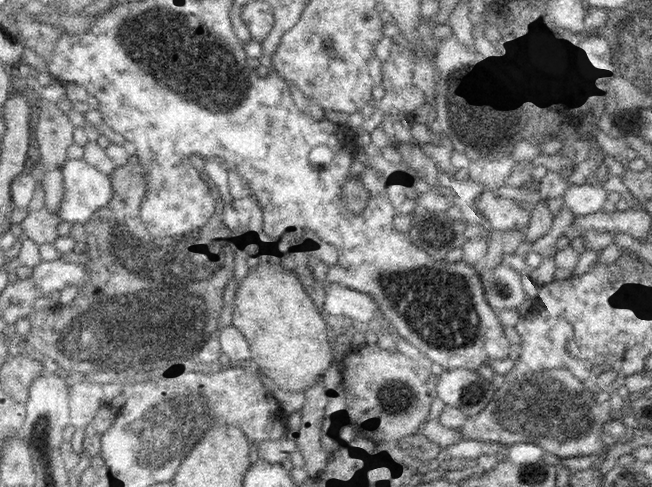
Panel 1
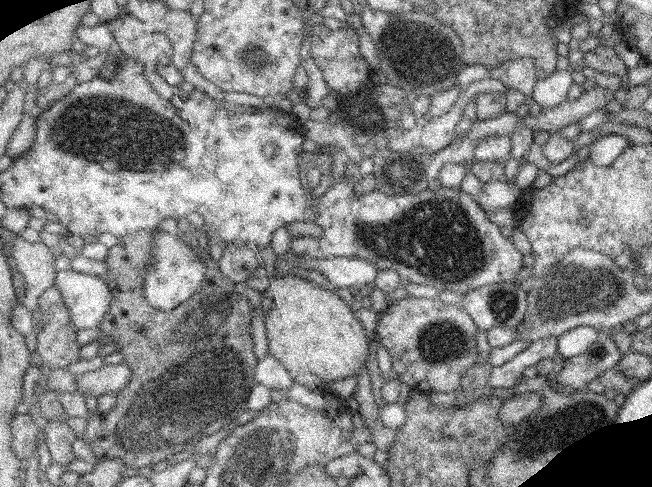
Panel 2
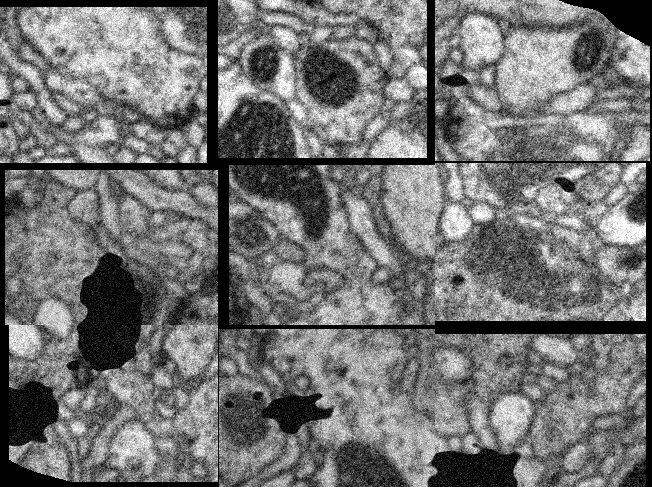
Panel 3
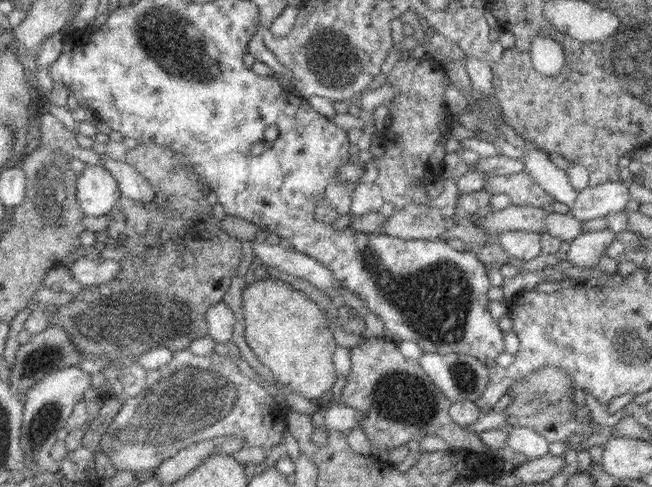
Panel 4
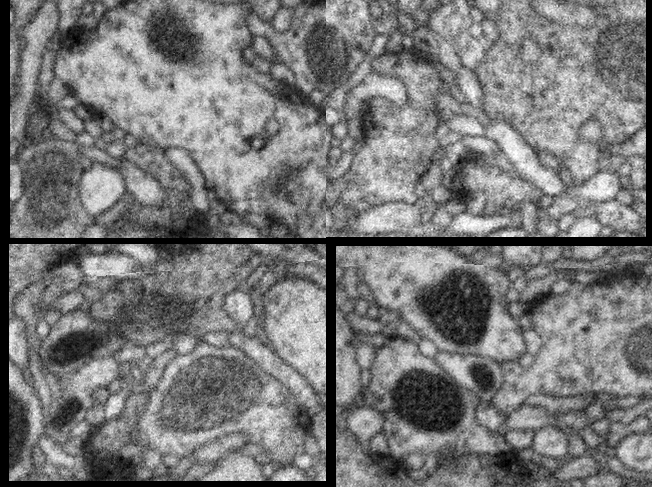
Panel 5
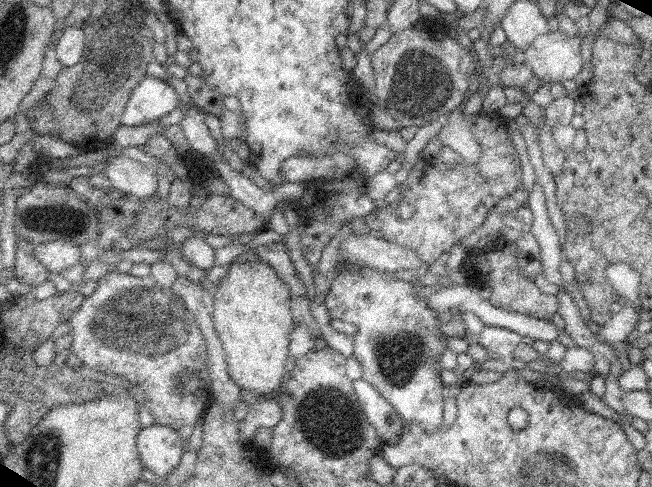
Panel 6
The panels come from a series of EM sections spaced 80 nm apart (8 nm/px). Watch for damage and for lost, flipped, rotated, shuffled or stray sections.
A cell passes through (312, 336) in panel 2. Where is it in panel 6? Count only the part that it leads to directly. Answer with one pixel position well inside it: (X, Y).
(252, 313)

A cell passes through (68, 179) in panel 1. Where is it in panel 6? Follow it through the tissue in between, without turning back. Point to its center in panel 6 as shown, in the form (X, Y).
(155, 97)

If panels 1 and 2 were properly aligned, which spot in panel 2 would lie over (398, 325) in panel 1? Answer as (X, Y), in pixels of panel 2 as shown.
(408, 273)

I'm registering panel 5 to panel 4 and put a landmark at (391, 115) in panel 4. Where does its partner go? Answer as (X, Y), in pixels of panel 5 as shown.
(375, 109)

